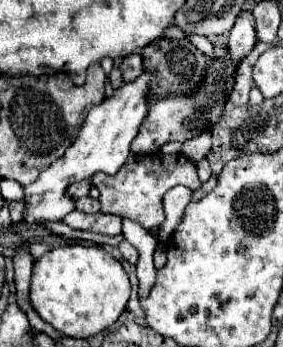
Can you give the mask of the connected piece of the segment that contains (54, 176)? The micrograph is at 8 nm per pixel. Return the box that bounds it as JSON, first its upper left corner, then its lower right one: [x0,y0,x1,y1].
[24,70,152,224]

